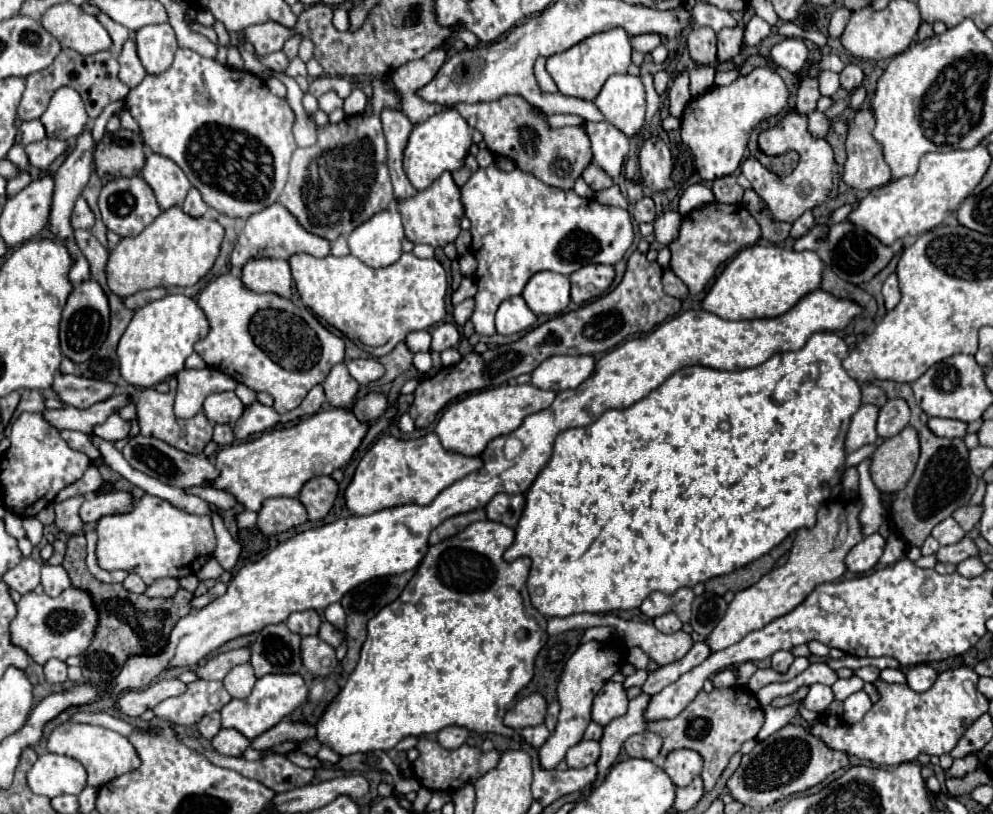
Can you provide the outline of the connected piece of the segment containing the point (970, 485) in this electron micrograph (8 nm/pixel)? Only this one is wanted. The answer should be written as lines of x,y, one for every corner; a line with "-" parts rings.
915,411
911,415
911,425
917,429
921,439
921,457
909,483
901,491
897,491
897,497
891,505
891,521
909,545
921,547
937,523
947,519
957,507
969,503
971,495
977,489
977,477
967,465
969,449
965,447
963,439
935,437
935,433
927,429
927,425

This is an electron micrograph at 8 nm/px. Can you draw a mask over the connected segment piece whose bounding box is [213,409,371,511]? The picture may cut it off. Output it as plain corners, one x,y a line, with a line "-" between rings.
329,409
319,411
297,425
273,429
257,439
223,447
215,459
221,475
213,481
213,487
231,491
249,511
259,511
269,497
297,497
299,489
311,477
331,475
335,469
345,467
369,427
371,425
363,425
351,409

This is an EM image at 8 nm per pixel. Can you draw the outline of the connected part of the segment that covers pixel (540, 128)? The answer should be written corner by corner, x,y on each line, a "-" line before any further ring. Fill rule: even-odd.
505,95
491,103
460,103
456,109
471,128
483,133
489,151
509,157
521,171
533,173
551,187
573,189
579,175
593,159
591,143
583,127
551,129
543,117
531,111
531,105
523,97

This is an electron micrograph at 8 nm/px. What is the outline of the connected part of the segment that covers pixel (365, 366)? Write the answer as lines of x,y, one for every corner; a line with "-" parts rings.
349,359
347,363
347,369
351,373
351,377
357,381
357,383
371,383
371,381
377,381
385,369
383,365
377,361
377,359

